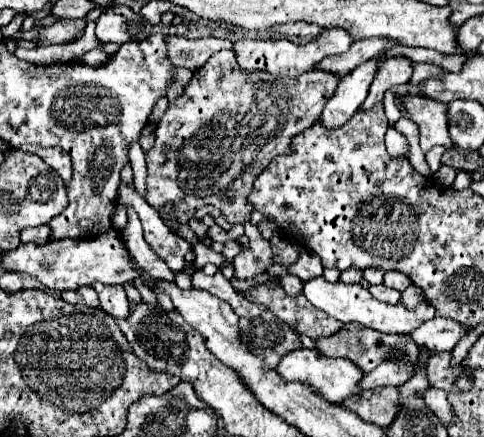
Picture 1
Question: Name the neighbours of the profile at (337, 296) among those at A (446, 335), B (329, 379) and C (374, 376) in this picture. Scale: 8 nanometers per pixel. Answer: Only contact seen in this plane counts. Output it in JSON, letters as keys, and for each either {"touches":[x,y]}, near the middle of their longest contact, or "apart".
{"A":{"touches":[416,328]},"B":"apart","C":"apart"}

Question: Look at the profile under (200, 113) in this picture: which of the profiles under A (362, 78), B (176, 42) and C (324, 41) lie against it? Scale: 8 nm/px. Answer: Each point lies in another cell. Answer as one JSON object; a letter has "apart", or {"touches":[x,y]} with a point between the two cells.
{"A":{"touches":[329,98]},"B":{"touches":[210,57]},"C":{"touches":[268,70]}}

